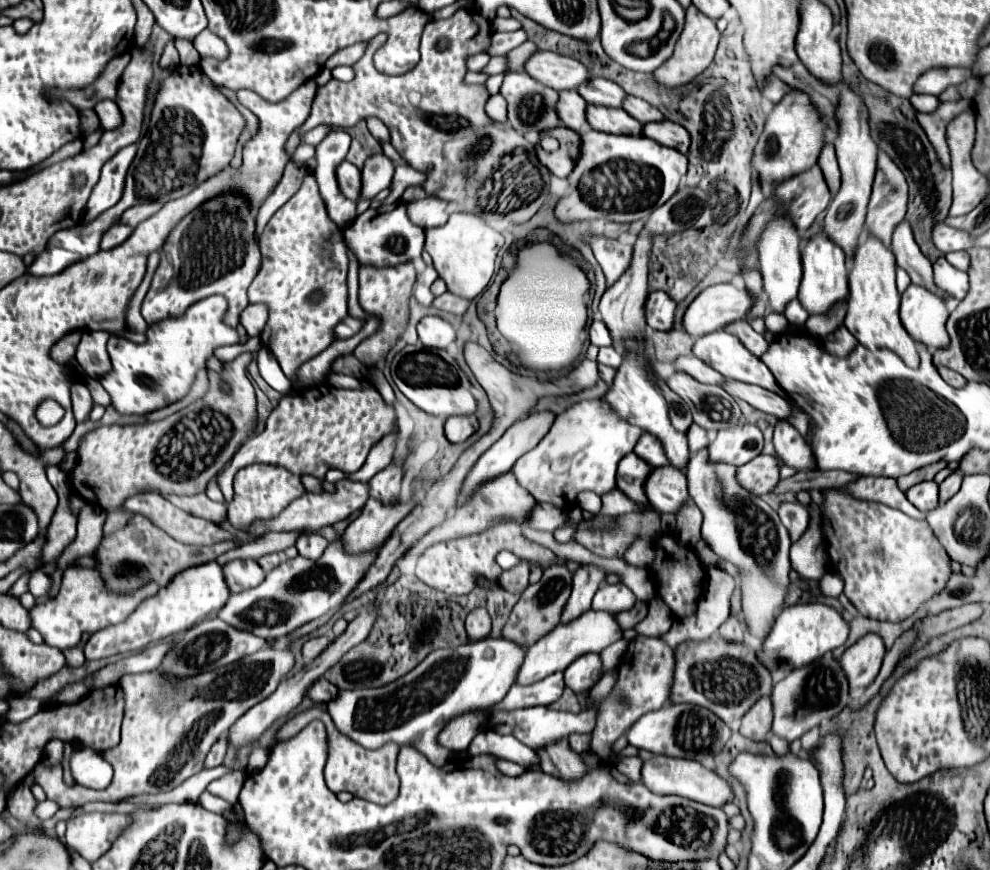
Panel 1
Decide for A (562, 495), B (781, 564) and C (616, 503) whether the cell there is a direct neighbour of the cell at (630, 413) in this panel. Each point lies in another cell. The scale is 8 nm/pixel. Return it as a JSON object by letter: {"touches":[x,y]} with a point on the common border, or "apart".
{"A":{"touches":[621,417]},"B":{"touches":[686,464]},"C":"apart"}

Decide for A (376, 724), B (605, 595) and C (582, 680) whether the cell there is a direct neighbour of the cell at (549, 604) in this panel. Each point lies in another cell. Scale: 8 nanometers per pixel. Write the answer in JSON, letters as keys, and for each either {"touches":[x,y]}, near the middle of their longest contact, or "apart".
{"A":{"touches":[513,641]},"B":"apart","C":"apart"}

